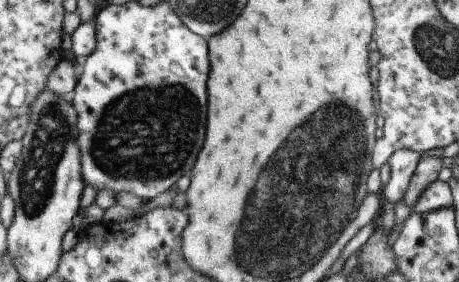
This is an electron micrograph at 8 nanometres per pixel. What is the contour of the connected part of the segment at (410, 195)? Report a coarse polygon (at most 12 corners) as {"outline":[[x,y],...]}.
{"outline":[[423,155],[402,198],[411,210],[420,192],[436,180],[440,157]]}

